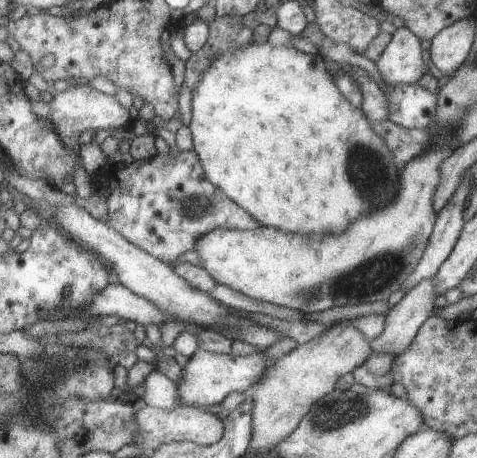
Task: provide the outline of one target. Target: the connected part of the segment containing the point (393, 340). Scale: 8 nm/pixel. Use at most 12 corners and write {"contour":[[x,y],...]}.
{"contour":[[422,279],[389,309],[373,351],[406,351],[439,295]]}

